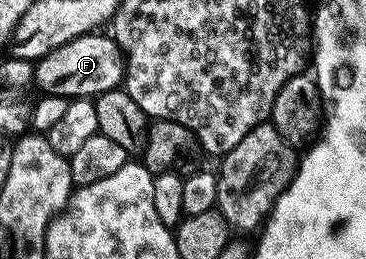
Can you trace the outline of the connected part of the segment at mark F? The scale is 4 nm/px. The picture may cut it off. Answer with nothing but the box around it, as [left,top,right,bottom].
[33,34,126,97]

